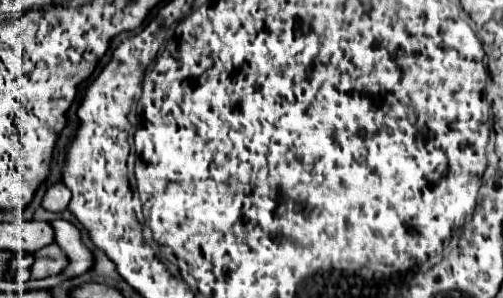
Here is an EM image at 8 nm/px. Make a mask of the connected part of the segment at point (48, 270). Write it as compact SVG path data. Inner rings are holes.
M56 244L46 246L44 250L36 252L36 262L32 266L32 276L34 278L48 278L60 274L68 266L68 256L64 250Z

